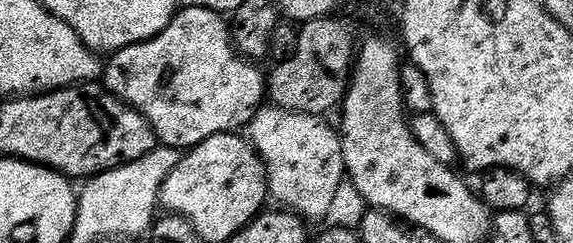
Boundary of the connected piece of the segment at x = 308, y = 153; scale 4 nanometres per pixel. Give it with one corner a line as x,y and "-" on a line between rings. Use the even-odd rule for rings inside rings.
263,105
247,128
249,143
265,166
270,196
305,221
327,218
337,203
341,182
344,184
347,179
341,136
325,121
316,115

